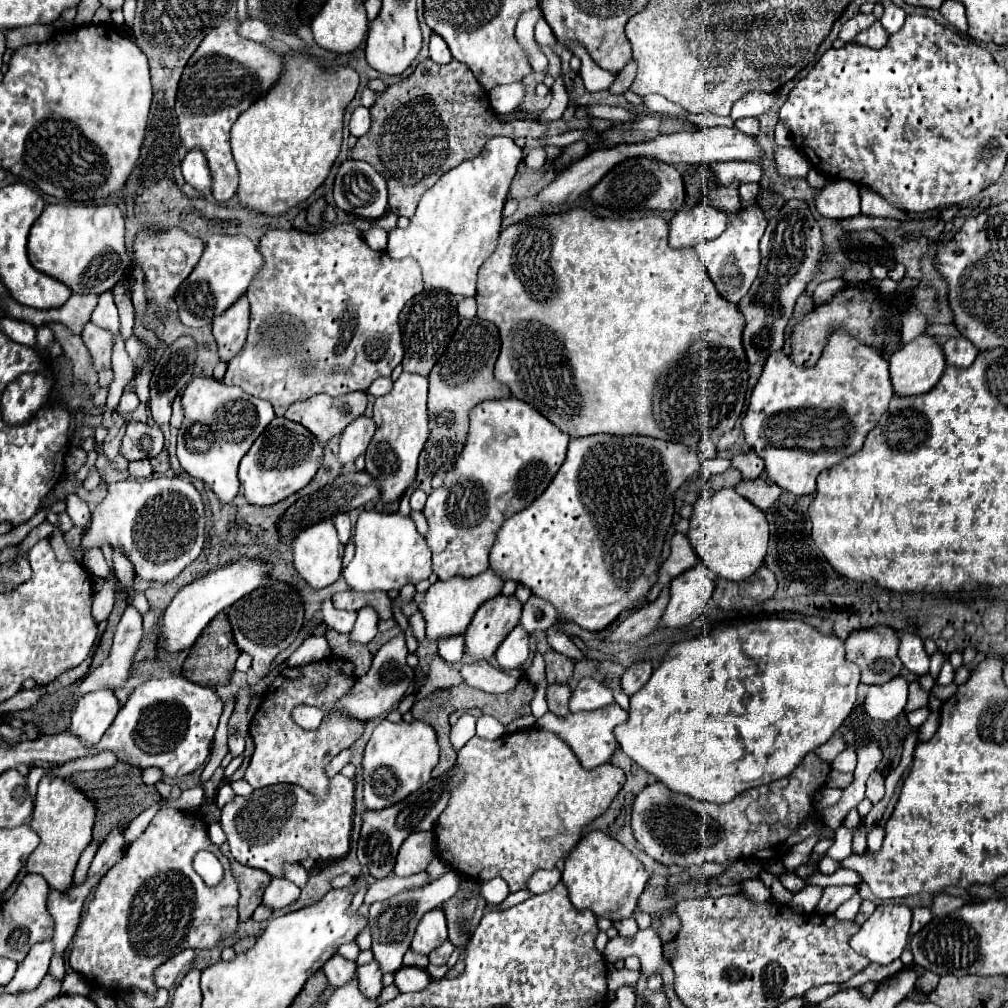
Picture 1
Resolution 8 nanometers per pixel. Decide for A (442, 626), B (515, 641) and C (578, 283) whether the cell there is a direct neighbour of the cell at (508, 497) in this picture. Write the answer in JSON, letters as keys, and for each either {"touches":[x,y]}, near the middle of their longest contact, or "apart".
{"A":{"touches":[464,576]},"B":"apart","C":{"touches":[542,414]}}

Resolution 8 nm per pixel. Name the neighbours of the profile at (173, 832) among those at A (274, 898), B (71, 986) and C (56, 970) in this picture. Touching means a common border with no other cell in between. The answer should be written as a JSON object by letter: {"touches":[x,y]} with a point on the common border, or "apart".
{"A":"apart","B":{"touches":[82,976]},"C":{"touches":[66,961]}}

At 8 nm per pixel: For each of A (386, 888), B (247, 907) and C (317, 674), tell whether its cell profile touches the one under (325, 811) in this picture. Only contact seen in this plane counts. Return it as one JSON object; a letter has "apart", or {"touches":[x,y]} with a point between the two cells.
{"A":"apart","B":{"touches":[246,864]},"C":{"touches":[298,786]}}

